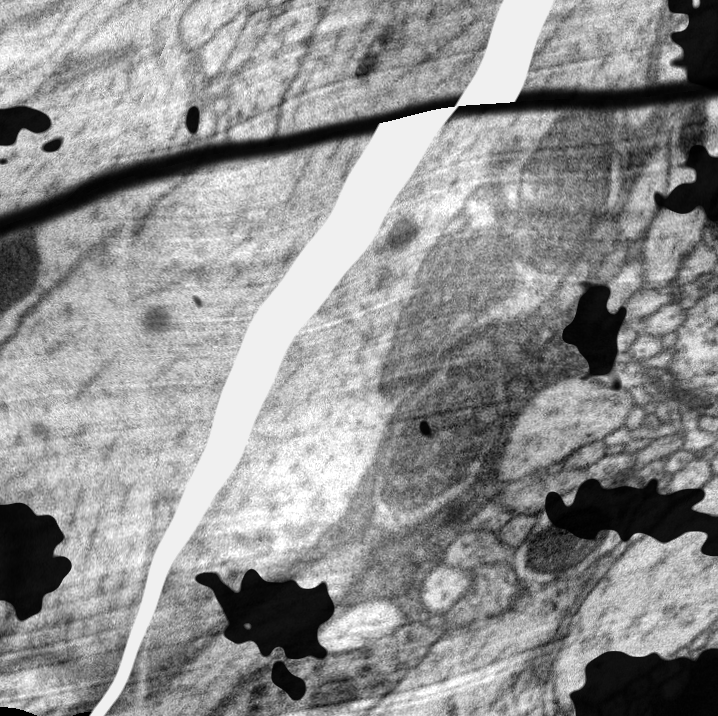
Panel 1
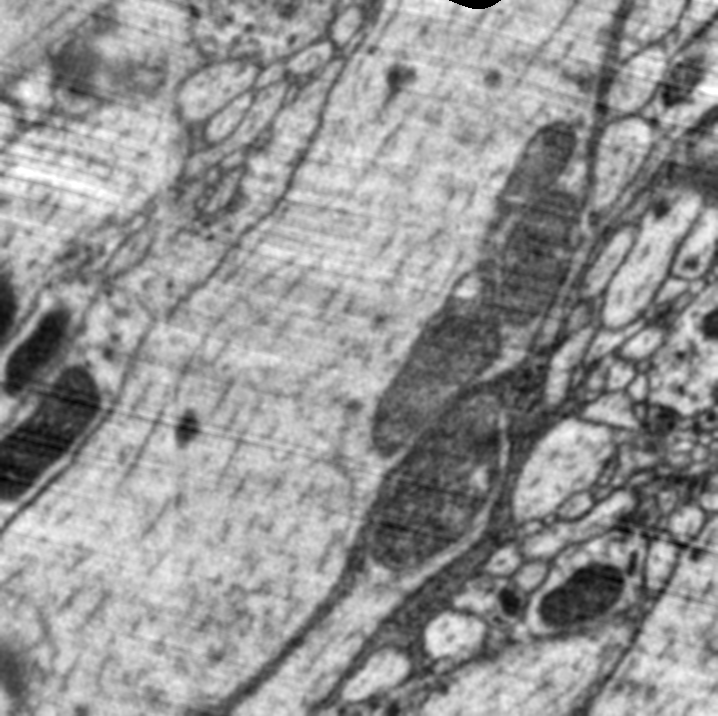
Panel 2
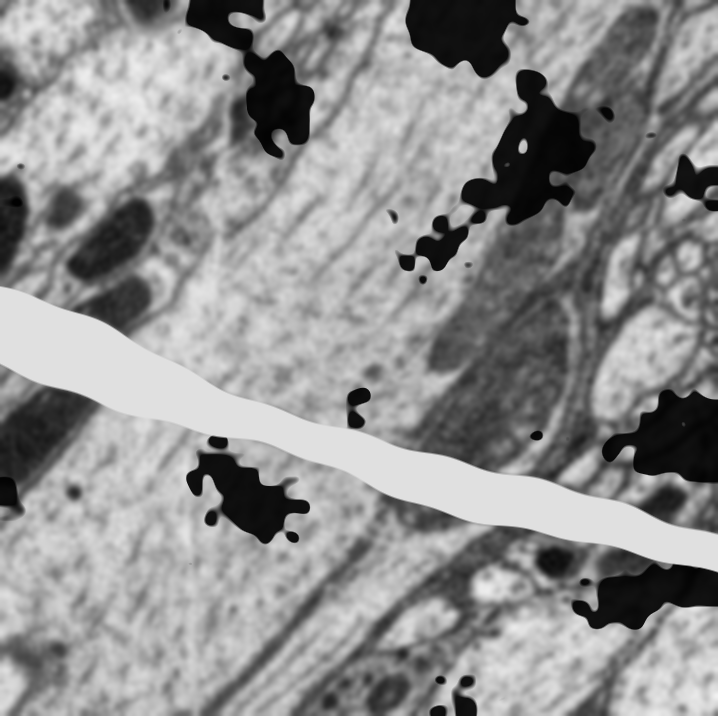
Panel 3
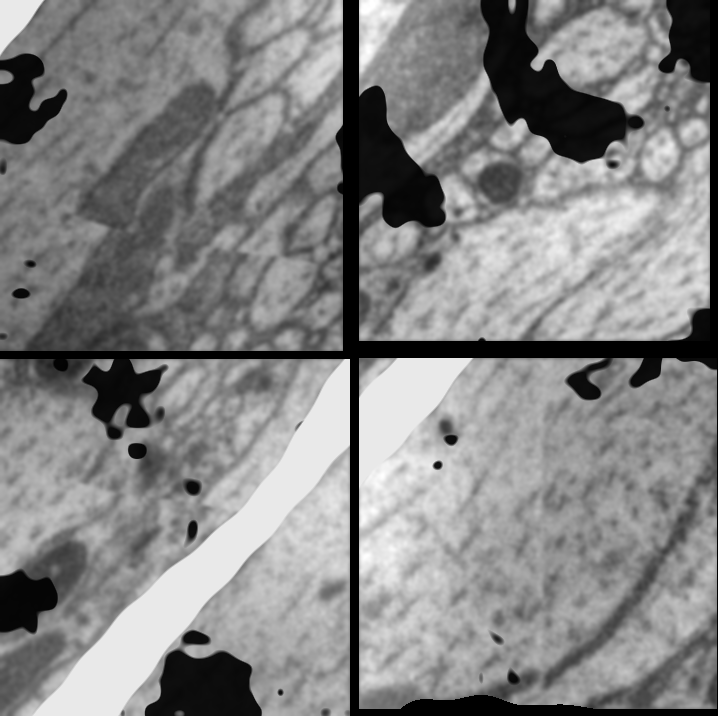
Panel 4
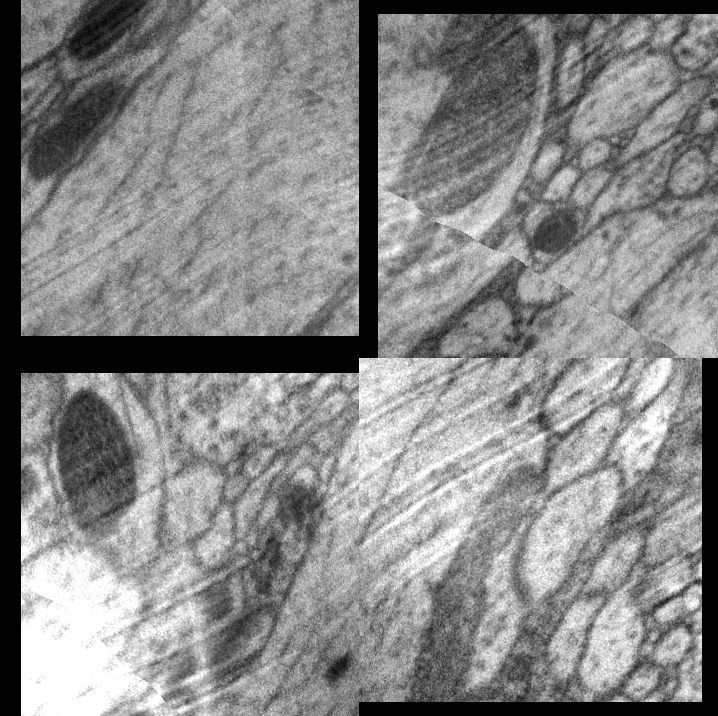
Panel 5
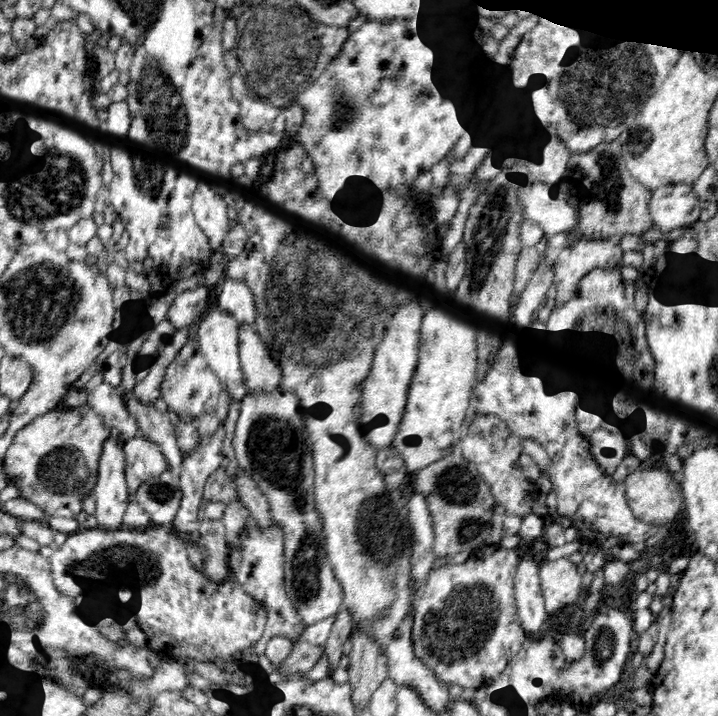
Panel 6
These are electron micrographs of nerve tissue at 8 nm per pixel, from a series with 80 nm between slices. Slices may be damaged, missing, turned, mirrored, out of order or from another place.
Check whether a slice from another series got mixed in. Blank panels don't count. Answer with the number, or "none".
6

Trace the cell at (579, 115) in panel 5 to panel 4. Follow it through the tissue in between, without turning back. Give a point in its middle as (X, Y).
(597, 46)

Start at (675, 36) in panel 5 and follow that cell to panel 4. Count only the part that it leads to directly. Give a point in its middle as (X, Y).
(641, 5)

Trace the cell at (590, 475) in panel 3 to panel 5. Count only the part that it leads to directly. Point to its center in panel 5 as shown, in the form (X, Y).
(560, 188)

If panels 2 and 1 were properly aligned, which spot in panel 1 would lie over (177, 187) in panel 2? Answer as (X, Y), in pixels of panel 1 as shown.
(173, 142)

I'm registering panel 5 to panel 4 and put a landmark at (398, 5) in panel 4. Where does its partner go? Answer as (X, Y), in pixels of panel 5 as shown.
(440, 91)

